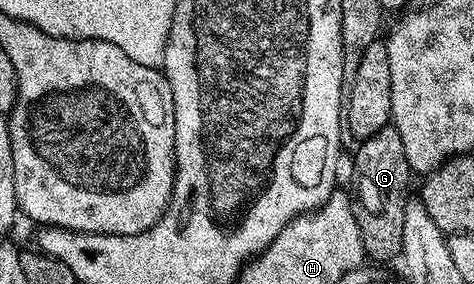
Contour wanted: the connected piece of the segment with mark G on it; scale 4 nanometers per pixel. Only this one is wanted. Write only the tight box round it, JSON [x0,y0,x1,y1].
[352,125,411,262]

